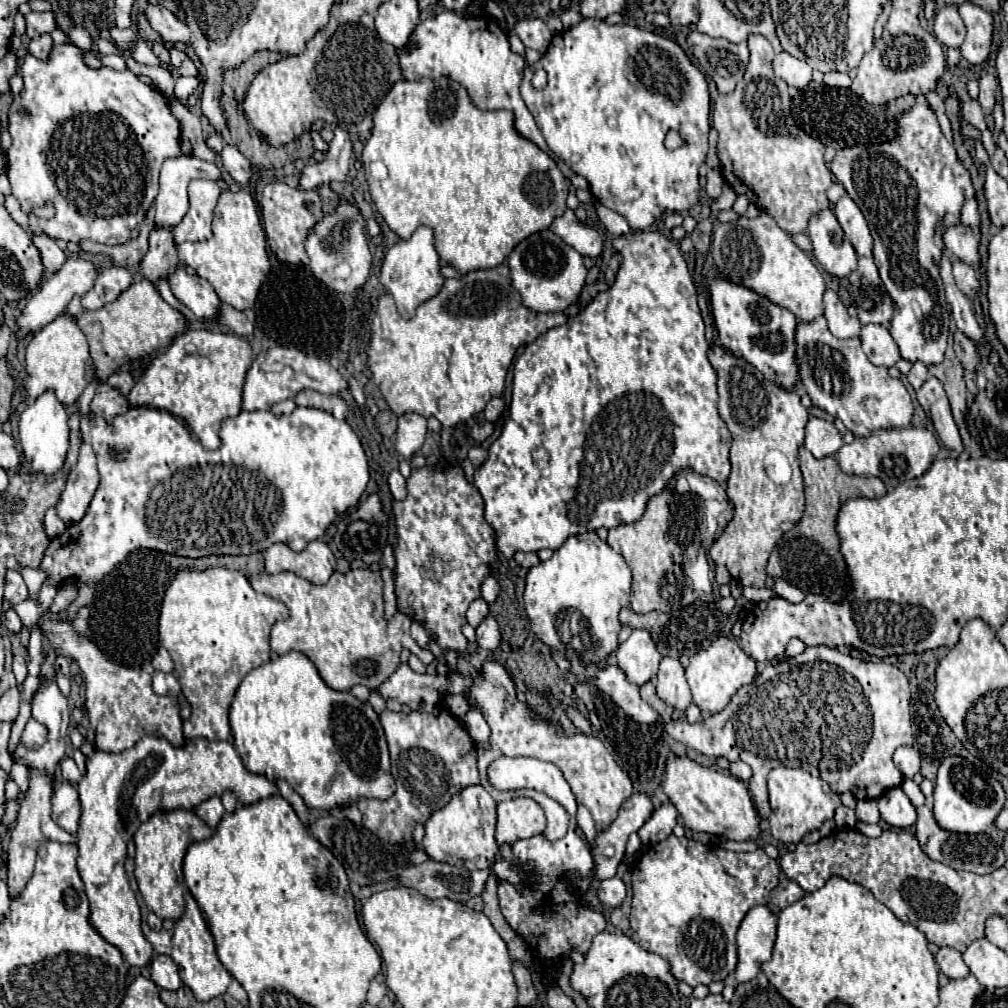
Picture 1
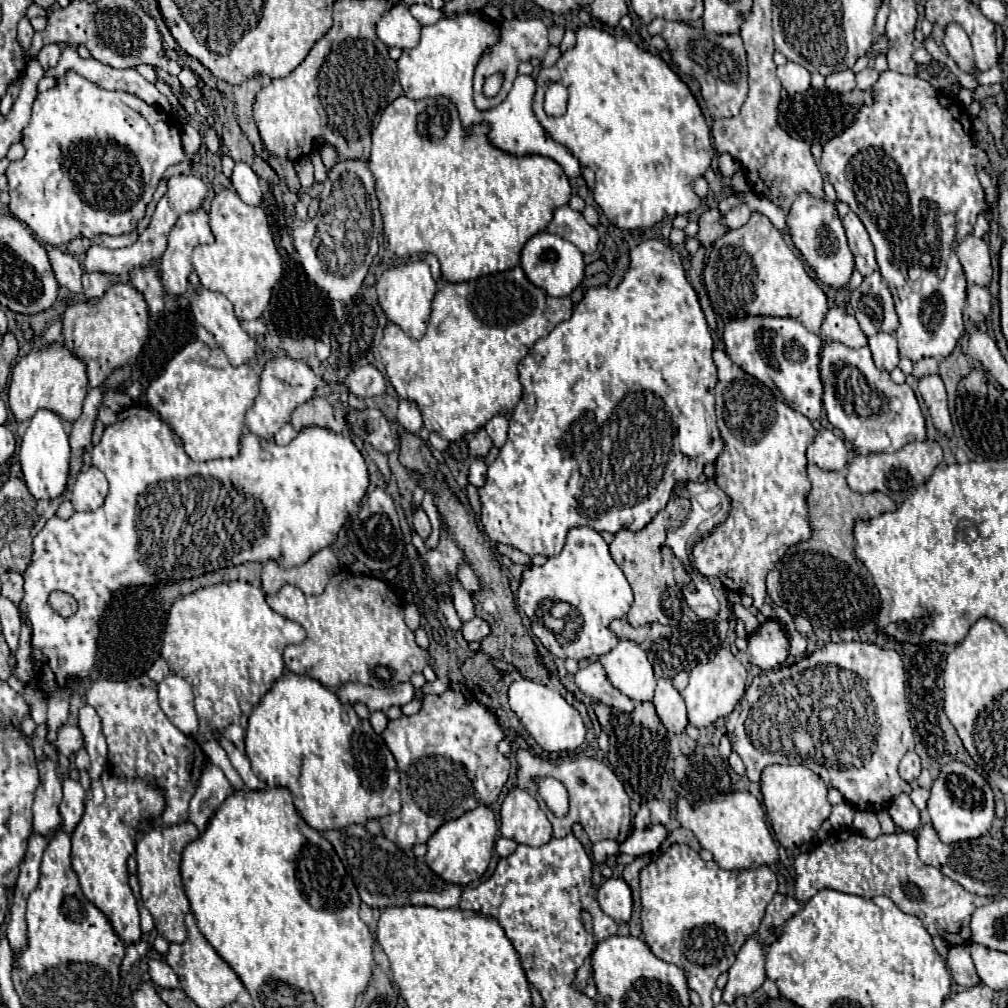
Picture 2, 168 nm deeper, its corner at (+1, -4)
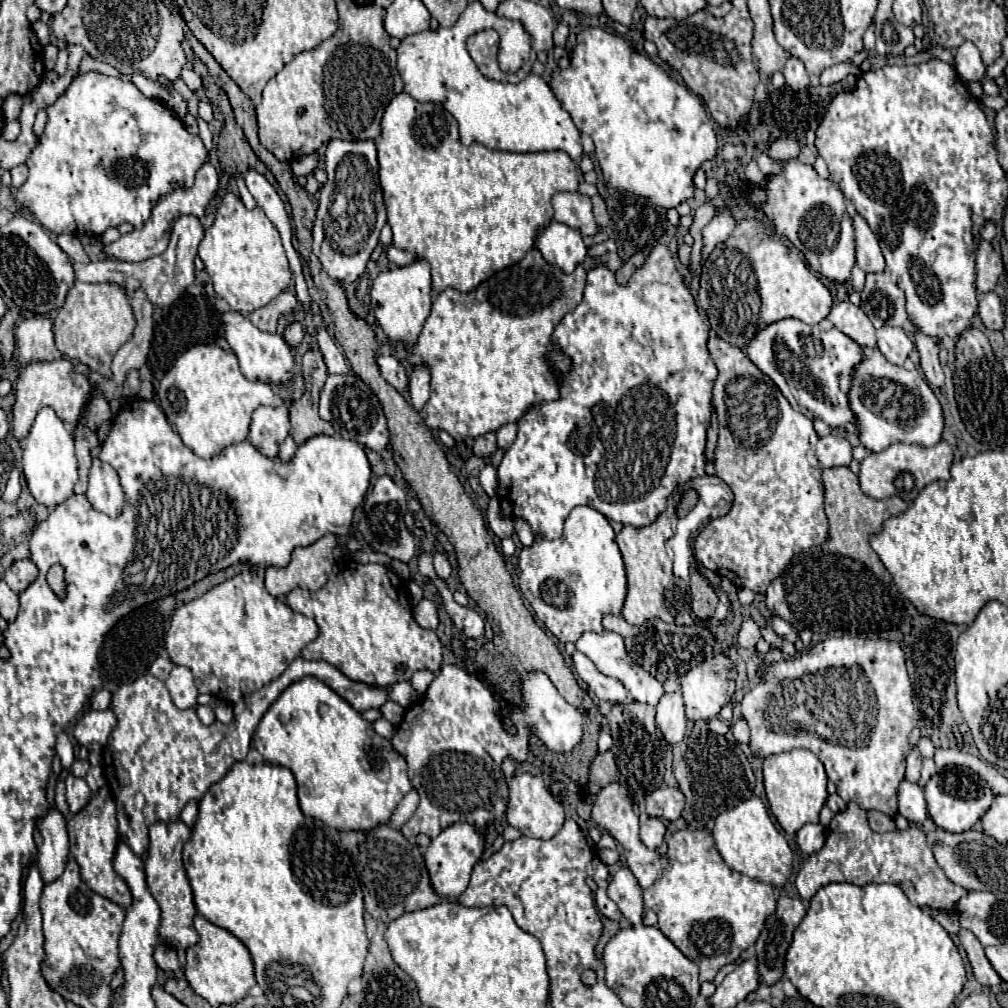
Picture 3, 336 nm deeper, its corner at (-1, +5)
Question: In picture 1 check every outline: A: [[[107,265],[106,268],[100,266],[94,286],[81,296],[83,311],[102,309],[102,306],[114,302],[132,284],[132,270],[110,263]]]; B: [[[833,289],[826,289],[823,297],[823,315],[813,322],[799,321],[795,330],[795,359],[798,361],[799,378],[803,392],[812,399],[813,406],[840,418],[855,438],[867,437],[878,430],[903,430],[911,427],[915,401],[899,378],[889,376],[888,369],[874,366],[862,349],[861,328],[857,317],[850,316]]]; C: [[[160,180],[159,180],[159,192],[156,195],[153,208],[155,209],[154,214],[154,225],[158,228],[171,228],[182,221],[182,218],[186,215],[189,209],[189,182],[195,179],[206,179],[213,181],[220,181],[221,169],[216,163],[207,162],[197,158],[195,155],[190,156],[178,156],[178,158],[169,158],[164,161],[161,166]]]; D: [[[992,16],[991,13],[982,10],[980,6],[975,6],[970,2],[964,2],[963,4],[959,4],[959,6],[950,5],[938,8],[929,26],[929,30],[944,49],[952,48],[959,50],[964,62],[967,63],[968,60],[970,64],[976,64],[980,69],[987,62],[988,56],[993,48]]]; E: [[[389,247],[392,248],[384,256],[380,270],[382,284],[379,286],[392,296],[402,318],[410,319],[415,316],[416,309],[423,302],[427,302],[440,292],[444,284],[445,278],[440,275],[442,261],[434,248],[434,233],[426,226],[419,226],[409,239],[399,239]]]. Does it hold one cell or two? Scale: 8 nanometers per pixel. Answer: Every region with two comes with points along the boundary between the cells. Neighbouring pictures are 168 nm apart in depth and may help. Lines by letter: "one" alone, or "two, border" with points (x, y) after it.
A: one
B: two, border (823, 314), (829, 331), (836, 337), (843, 339), (858, 337)
C: one
D: two, border (958, 6), (957, 10), (966, 30), (959, 49)
E: one

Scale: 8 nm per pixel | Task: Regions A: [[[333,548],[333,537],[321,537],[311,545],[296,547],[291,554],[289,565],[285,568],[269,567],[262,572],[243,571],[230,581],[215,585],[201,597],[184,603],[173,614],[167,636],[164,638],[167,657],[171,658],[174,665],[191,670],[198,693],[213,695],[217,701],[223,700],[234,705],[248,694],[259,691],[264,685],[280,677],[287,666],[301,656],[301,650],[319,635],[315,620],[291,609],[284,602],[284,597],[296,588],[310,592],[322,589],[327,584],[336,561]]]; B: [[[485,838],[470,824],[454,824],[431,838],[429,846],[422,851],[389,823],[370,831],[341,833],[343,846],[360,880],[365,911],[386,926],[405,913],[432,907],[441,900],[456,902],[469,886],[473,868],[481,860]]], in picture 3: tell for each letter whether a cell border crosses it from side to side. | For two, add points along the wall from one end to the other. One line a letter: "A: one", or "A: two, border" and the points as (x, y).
A: two, border (262, 571), (266, 590), (272, 596), (283, 600)
B: two, border (423, 851), (423, 860), (430, 884), (432, 889), (442, 899)

